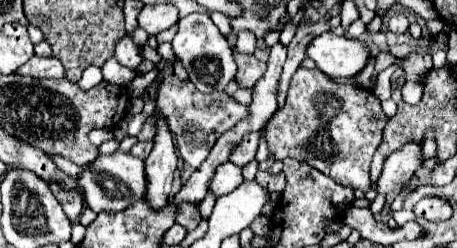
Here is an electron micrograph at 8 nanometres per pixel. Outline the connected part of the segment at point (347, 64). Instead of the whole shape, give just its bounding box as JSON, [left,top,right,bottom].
[306,32,370,80]

